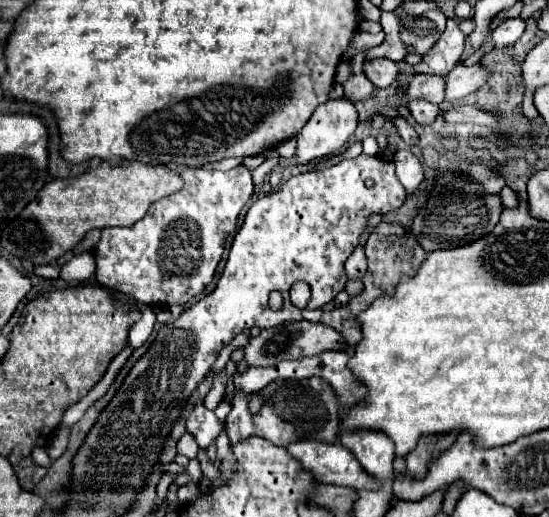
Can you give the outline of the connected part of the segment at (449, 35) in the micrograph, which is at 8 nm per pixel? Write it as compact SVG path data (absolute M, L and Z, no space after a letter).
M453 19L447 21L447 29L441 33L437 43L423 55L421 63L413 67L415 73L431 73L445 77L461 59L465 47L465 35Z

